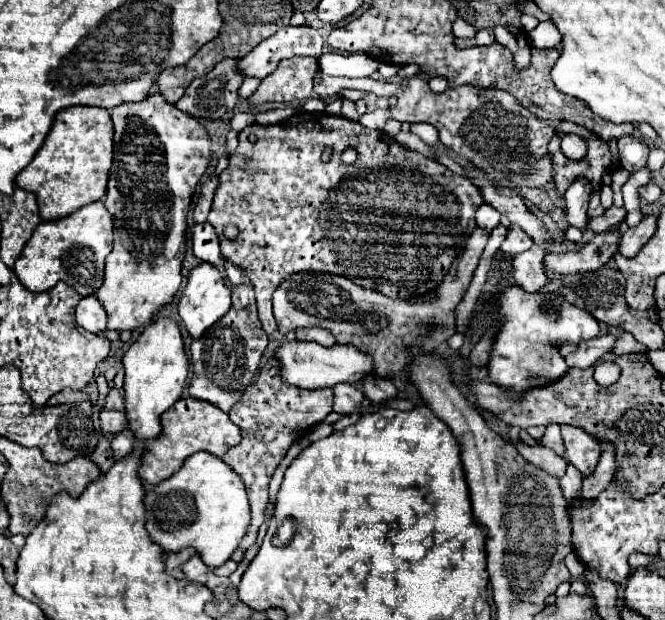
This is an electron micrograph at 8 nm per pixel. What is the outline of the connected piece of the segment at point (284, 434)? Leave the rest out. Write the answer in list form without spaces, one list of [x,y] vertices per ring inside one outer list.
[[[270,357],[266,365],[260,369],[256,381],[246,387],[242,393],[242,399],[234,403],[232,411],[228,413],[230,419],[240,427],[242,431],[242,441],[232,447],[222,461],[228,463],[230,469],[234,469],[238,475],[242,475],[242,481],[246,483],[248,489],[248,499],[250,499],[250,527],[246,529],[246,535],[240,543],[242,551],[248,551],[252,543],[256,541],[258,529],[264,521],[264,511],[268,505],[268,483],[284,455],[288,453],[290,445],[308,435],[314,425],[324,421],[332,413],[332,389],[326,387],[322,391],[302,391],[300,387],[294,387],[286,383],[278,371],[278,359]]]

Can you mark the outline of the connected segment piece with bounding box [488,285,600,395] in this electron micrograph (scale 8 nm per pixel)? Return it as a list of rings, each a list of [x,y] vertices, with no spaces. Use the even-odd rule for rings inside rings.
[[[512,285],[508,287],[500,299],[498,299],[500,315],[504,317],[504,323],[494,337],[492,357],[488,363],[488,377],[496,385],[512,391],[514,395],[520,395],[522,391],[534,387],[534,383],[528,379],[530,375],[542,375],[544,377],[560,377],[568,371],[569,367],[559,355],[557,347],[552,341],[582,341],[598,337],[600,327],[598,321],[586,311],[566,301],[556,301],[552,305],[552,297],[544,297],[538,293],[526,293],[522,287]]]

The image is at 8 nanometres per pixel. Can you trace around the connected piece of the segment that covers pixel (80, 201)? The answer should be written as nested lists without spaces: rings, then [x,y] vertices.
[[[68,107],[56,115],[44,145],[38,149],[32,163],[16,177],[16,185],[20,189],[26,189],[38,197],[40,217],[44,221],[60,219],[88,203],[100,201],[106,195],[108,173],[114,157],[112,137],[112,119],[106,109]]]

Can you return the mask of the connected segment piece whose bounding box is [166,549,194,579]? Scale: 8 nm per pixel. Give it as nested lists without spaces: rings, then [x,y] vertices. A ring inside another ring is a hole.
[[[184,549],[180,553],[170,553],[166,555],[166,573],[172,575],[174,579],[182,579],[182,563],[186,563],[194,555],[194,549]]]

